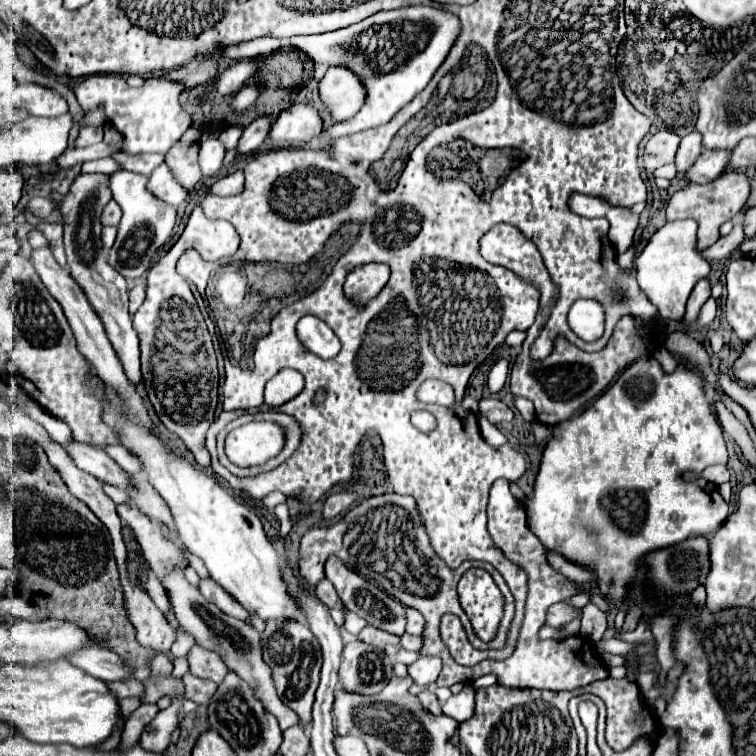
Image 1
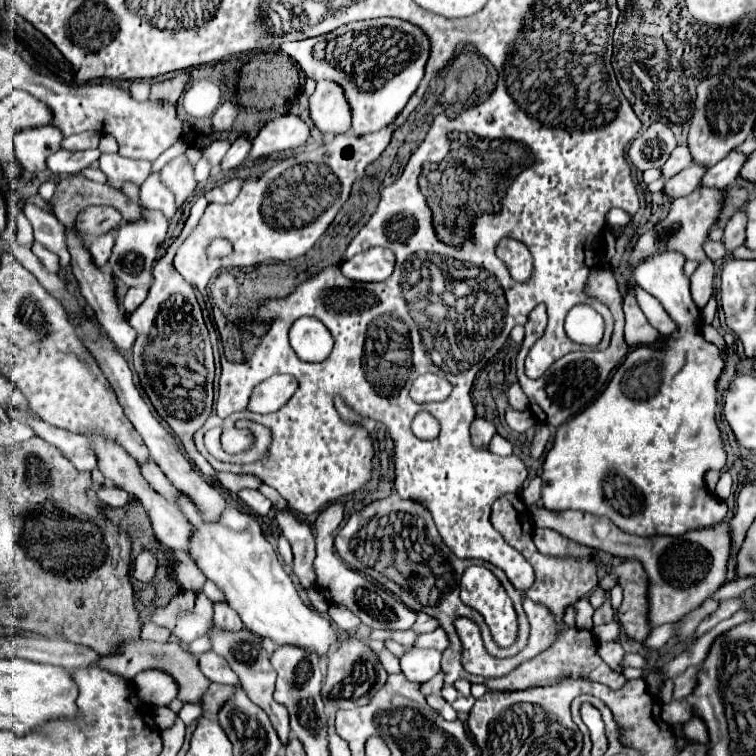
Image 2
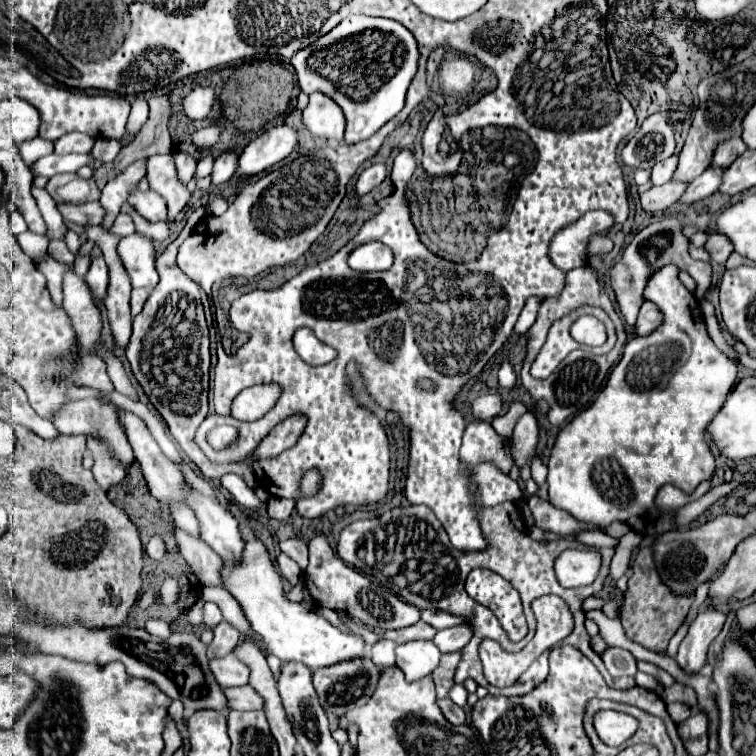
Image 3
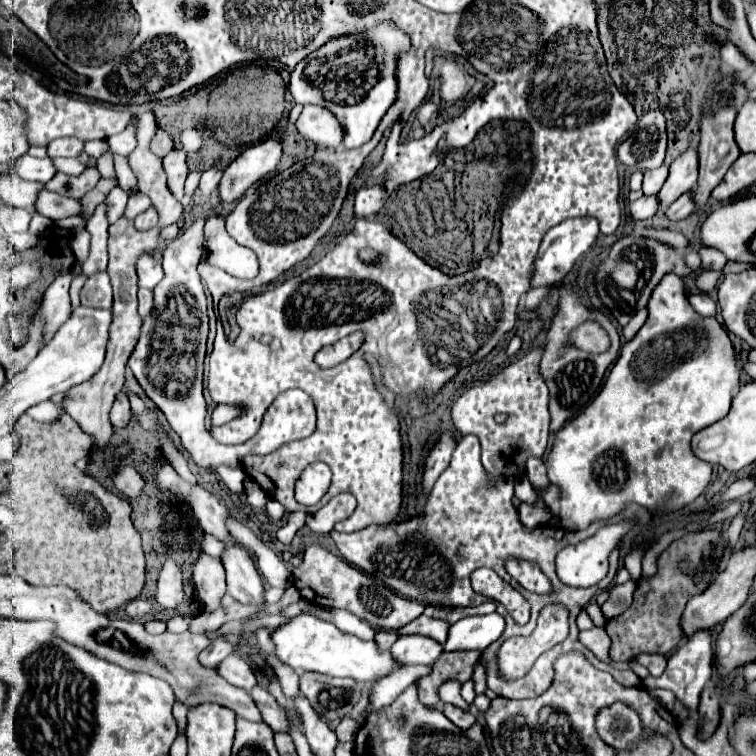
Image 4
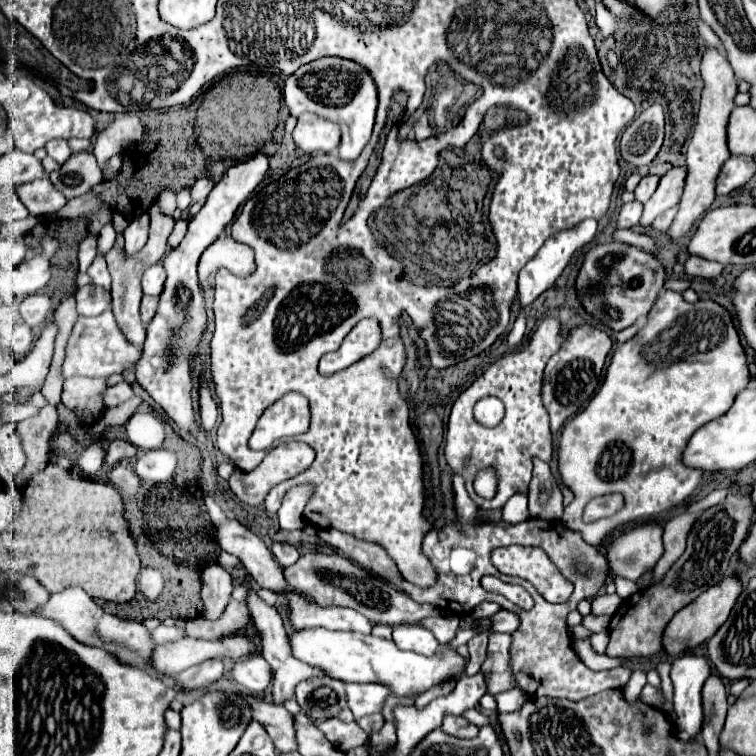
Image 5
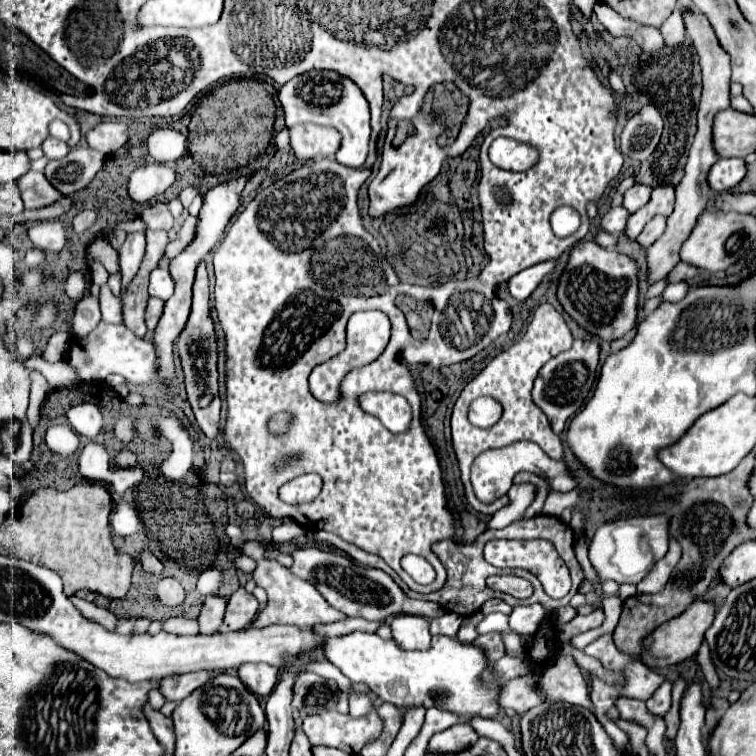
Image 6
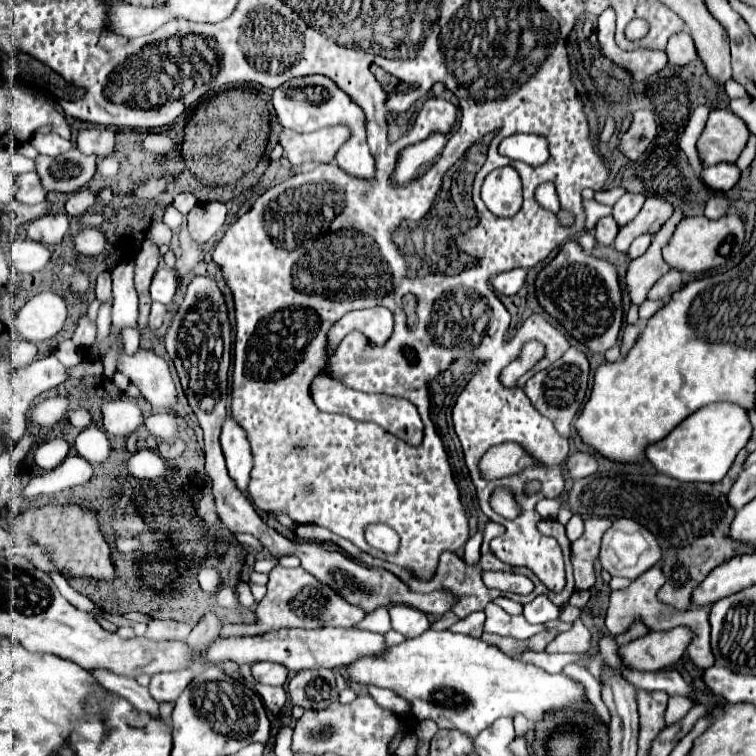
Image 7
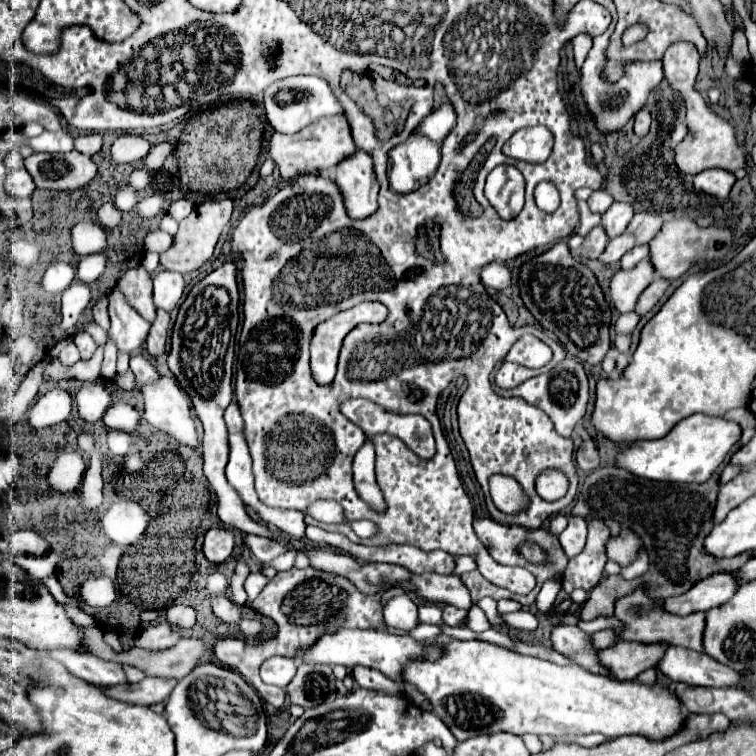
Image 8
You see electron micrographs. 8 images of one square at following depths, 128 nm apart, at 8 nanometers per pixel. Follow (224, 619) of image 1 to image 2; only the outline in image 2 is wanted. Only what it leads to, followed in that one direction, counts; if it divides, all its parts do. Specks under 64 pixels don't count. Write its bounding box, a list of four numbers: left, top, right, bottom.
[208,626,290,746]

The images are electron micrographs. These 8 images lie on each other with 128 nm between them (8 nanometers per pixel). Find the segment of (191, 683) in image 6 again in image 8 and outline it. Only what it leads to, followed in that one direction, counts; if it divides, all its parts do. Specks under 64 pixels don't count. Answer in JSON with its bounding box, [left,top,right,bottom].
[98,678,176,706]

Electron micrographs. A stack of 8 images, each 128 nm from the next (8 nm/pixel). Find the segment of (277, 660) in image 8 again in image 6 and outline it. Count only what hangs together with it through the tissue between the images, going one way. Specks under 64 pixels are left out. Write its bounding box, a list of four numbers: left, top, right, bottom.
[238,664,280,698]

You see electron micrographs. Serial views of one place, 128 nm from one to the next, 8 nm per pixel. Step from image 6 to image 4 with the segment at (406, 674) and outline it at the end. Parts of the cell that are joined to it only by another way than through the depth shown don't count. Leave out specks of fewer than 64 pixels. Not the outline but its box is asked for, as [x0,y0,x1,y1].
[272,616,400,684]

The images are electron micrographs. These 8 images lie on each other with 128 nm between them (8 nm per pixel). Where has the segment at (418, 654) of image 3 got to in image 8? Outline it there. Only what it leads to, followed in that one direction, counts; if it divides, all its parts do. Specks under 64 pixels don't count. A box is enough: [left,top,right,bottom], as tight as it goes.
[384,594,418,630]

